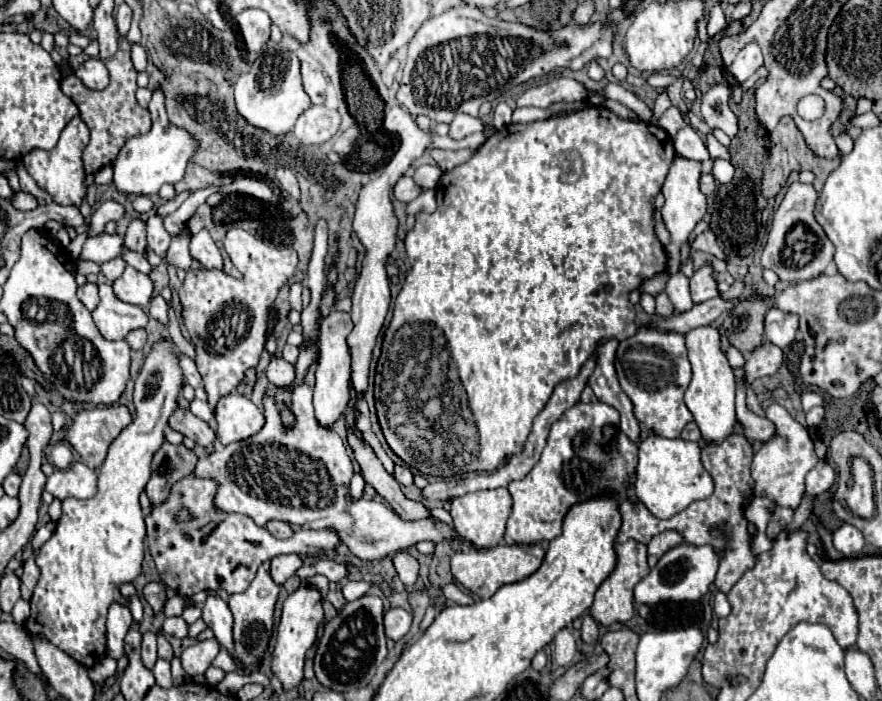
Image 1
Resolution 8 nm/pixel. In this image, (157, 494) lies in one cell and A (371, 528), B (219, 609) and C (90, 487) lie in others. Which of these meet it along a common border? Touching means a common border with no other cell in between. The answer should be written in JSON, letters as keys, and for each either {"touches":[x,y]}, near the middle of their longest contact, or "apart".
{"A":{"touches":[196,463]},"B":"apart","C":"apart"}

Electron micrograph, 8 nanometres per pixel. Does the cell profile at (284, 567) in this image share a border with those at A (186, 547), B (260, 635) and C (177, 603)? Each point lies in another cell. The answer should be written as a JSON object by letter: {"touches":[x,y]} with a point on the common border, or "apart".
{"A":{"touches":[289,553]},"B":{"touches":[270,575]},"C":"apart"}

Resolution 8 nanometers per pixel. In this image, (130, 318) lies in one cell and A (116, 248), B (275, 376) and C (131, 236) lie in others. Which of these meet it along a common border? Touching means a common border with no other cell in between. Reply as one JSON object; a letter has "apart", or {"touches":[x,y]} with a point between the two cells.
{"A":"apart","B":"apart","C":"apart"}

